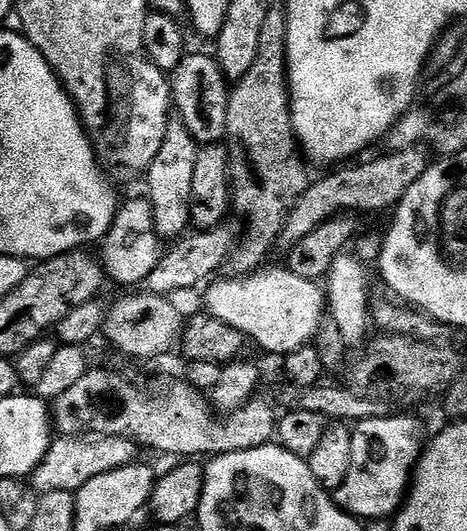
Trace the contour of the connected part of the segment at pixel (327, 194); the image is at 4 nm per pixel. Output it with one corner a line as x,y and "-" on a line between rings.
420,146
403,148
397,152
388,150
385,153
385,156
380,156
377,160
368,160
365,164
340,166
329,171
332,173
322,177
321,180
313,179
290,210
284,228
280,231
279,247
281,249
284,247
284,250
292,249
298,242
302,242
302,238
306,238
306,234
312,234
318,225
325,224
335,216
395,209
406,194
406,190
410,190
410,186
414,186
414,182
418,182
418,178
426,174
430,156

